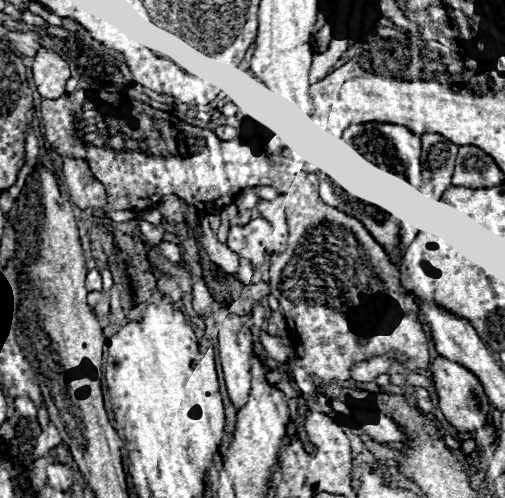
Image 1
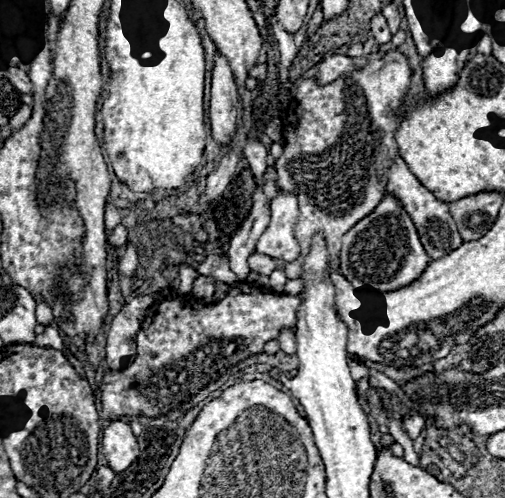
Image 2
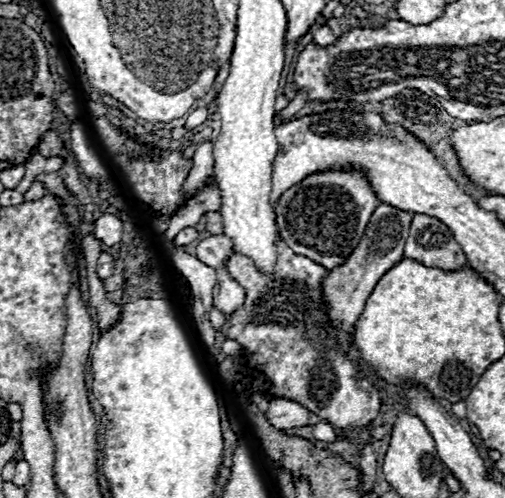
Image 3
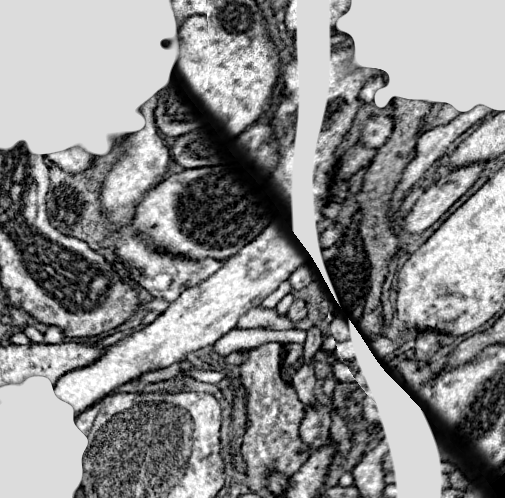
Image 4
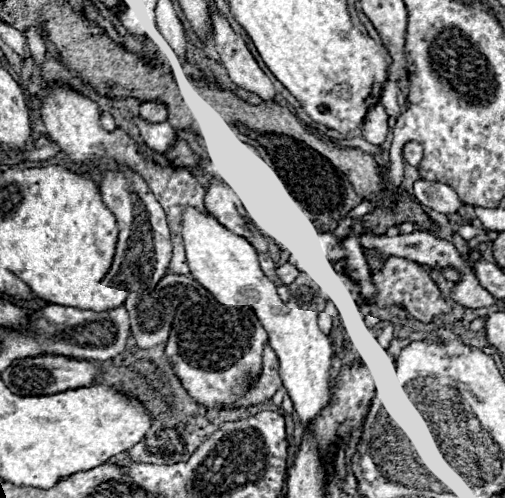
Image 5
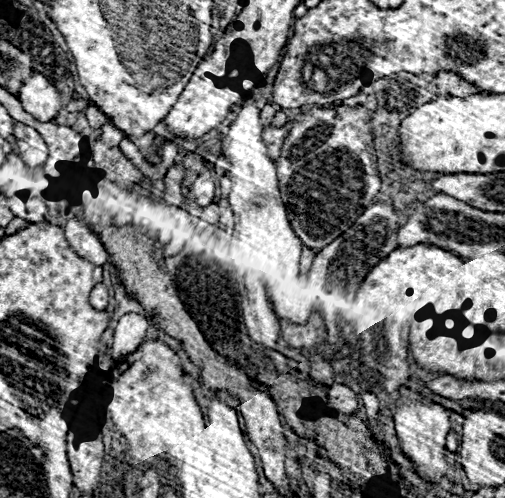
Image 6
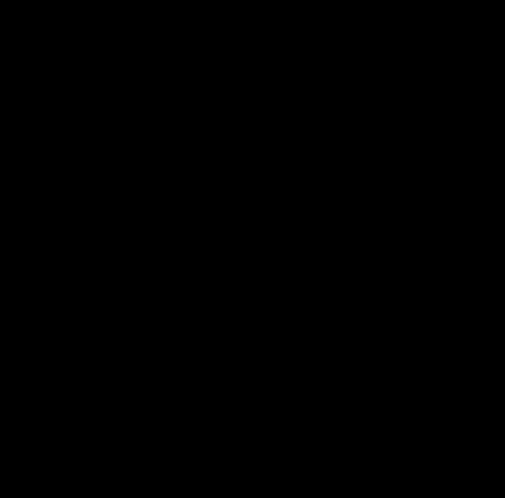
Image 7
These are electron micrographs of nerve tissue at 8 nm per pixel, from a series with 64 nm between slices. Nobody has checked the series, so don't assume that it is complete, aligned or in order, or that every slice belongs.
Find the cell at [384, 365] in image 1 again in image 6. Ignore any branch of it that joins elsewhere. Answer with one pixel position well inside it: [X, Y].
[343, 400]

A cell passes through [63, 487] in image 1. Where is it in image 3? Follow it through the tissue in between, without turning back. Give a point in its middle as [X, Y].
[22, 475]

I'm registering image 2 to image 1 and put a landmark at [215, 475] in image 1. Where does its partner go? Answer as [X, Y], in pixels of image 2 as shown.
[183, 11]

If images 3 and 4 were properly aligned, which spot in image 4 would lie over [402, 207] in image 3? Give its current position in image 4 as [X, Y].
[167, 153]

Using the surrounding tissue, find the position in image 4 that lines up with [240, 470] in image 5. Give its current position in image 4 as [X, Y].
[70, 288]

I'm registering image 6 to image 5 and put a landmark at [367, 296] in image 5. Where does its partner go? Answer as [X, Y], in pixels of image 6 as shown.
[157, 165]

